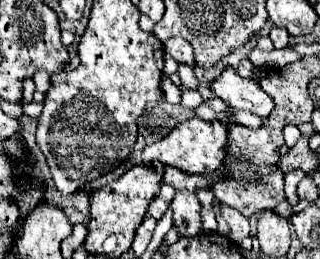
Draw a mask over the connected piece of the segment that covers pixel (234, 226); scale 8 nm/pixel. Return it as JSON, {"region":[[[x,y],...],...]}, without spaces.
{"region":[[[222,205],[222,217],[226,219],[226,223],[230,225],[230,233],[228,237],[236,243],[240,243],[244,237],[250,235],[250,221],[246,217],[242,217],[242,213],[238,213],[236,209]]]}

